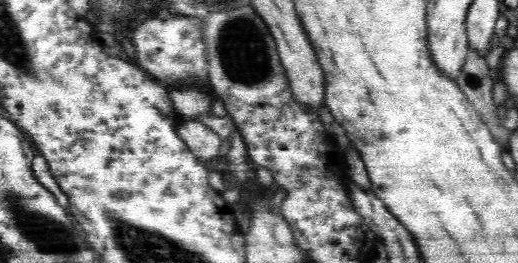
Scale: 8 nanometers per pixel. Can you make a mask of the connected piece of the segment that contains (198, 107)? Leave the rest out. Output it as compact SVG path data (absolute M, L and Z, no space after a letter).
M184 86L184 88L170 88L166 90L169 104L171 104L177 115L186 118L194 116L202 117L202 114L210 112L210 96L194 86Z

